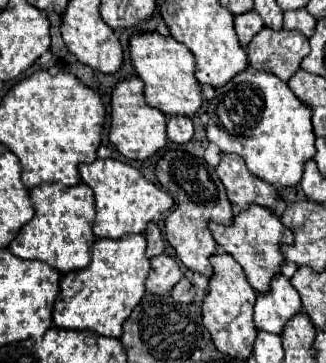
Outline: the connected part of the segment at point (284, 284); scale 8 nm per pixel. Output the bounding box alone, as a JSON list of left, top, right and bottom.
[255,274,303,334]

